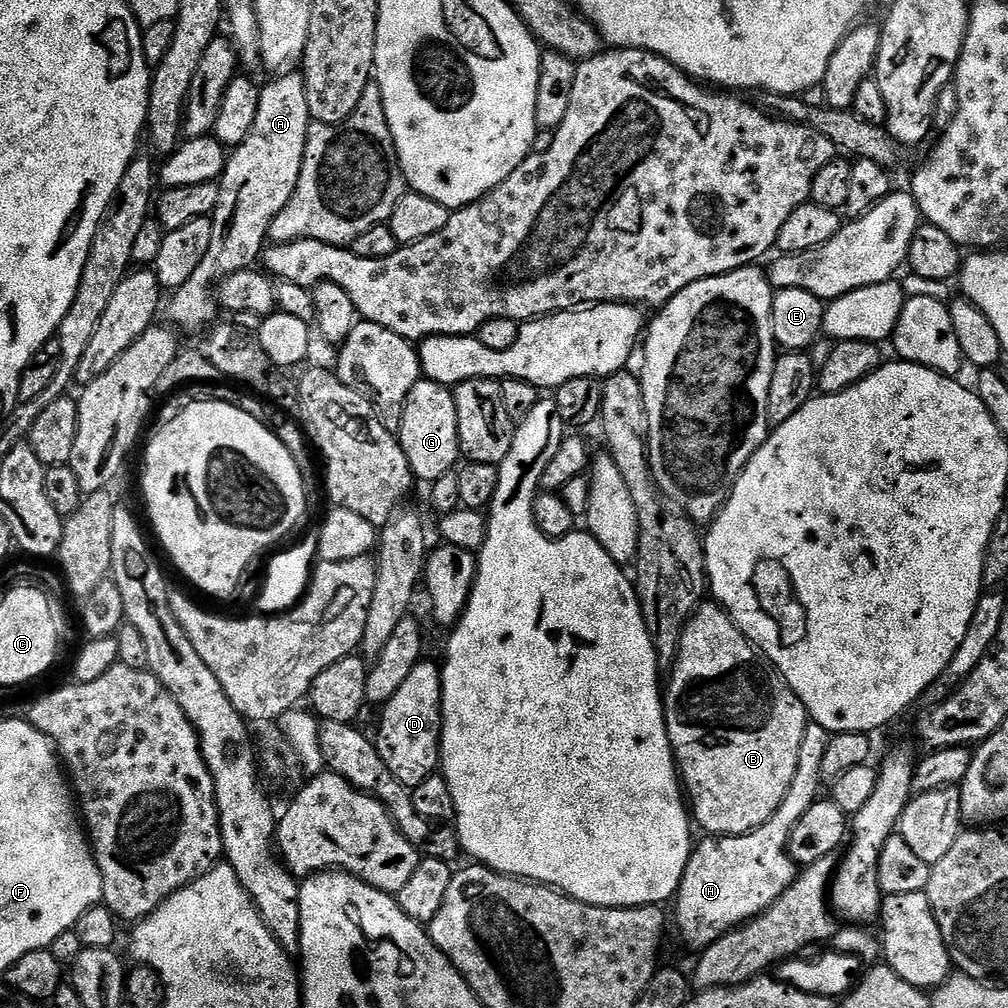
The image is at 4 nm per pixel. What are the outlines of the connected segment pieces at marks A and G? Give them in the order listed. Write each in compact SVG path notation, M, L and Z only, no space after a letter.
M289 70L271 79L268 85L260 88L258 114L254 114L250 134L231 149L219 178L218 206L210 217L210 250L206 250L206 258L202 258L189 280L171 293L172 301L169 304L167 301L166 312L168 308L168 316L177 329L200 328L217 319L218 301L214 289L225 276L251 269L261 259L270 222L278 218L298 186L308 128L314 123L306 102L304 74L300 70Z
M421 378L414 390L410 390L400 414L398 439L406 454L406 462L410 462L413 477L417 481L431 482L442 478L442 474L453 471L457 467L456 460L461 459L458 410L453 389Z

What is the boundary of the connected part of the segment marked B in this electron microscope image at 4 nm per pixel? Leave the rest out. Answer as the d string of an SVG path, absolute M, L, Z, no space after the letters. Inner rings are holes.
M715 602L701 603L700 607L693 612L688 625L684 627L680 649L676 651L676 658L670 671L672 671L672 677L669 680L667 677L666 687L662 692L664 721L668 727L668 737L672 743L672 755L676 758L678 775L686 789L690 812L695 823L697 825L700 823L705 828L705 833L714 836L743 836L746 832L762 827L772 817L774 810L778 810L778 806L784 801L792 785L794 770L798 766L798 750L802 750L802 734L806 734L806 726L810 722L807 710L802 706L800 699L788 689L788 685L781 680L779 672L771 664L762 662L756 647L740 633L736 623L728 617L728 613Z

